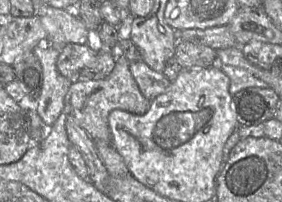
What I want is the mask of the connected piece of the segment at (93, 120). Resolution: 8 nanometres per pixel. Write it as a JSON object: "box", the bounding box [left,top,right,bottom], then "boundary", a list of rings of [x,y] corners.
{"box":[69,55,151,143],"boundary":[[[123,55],[117,59],[111,74],[102,80],[78,80],[69,88],[69,101],[72,114],[78,123],[94,141],[101,140],[111,143],[111,131],[108,116],[112,110],[123,110],[136,115],[145,114],[151,101],[146,99],[139,90],[130,70],[130,62]]]}

